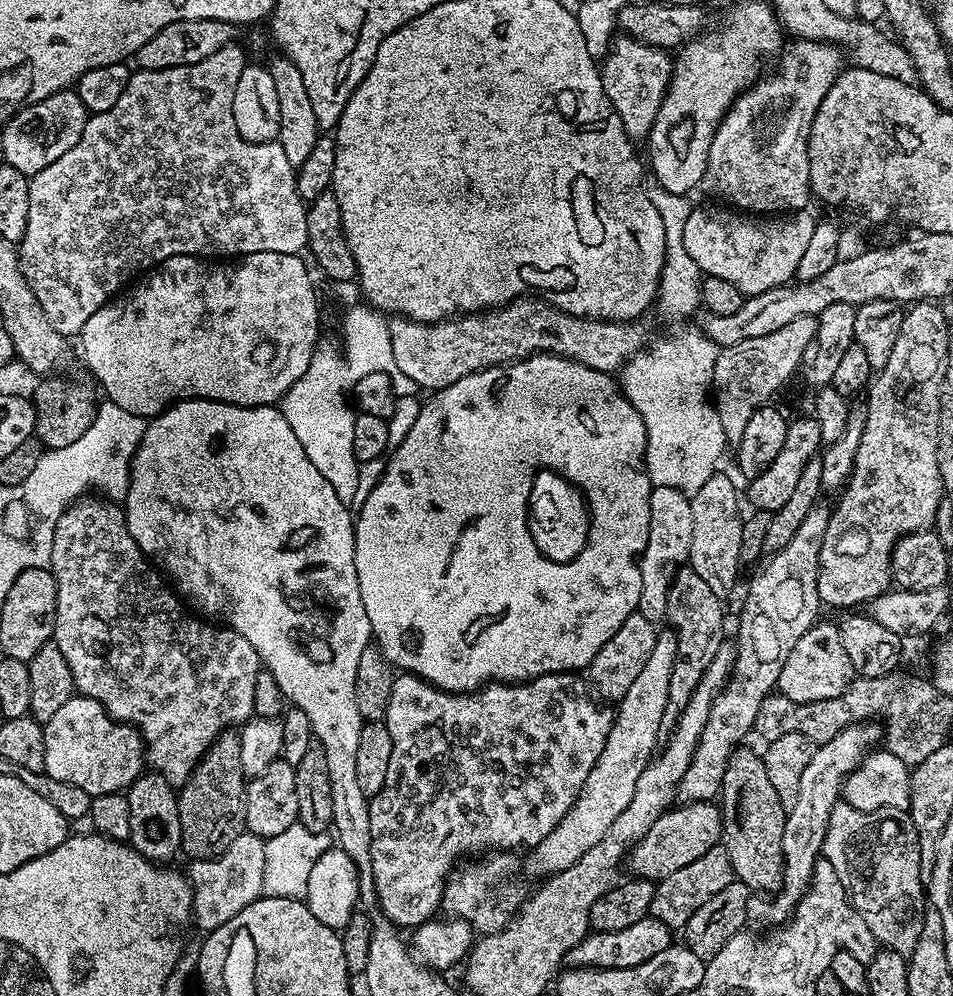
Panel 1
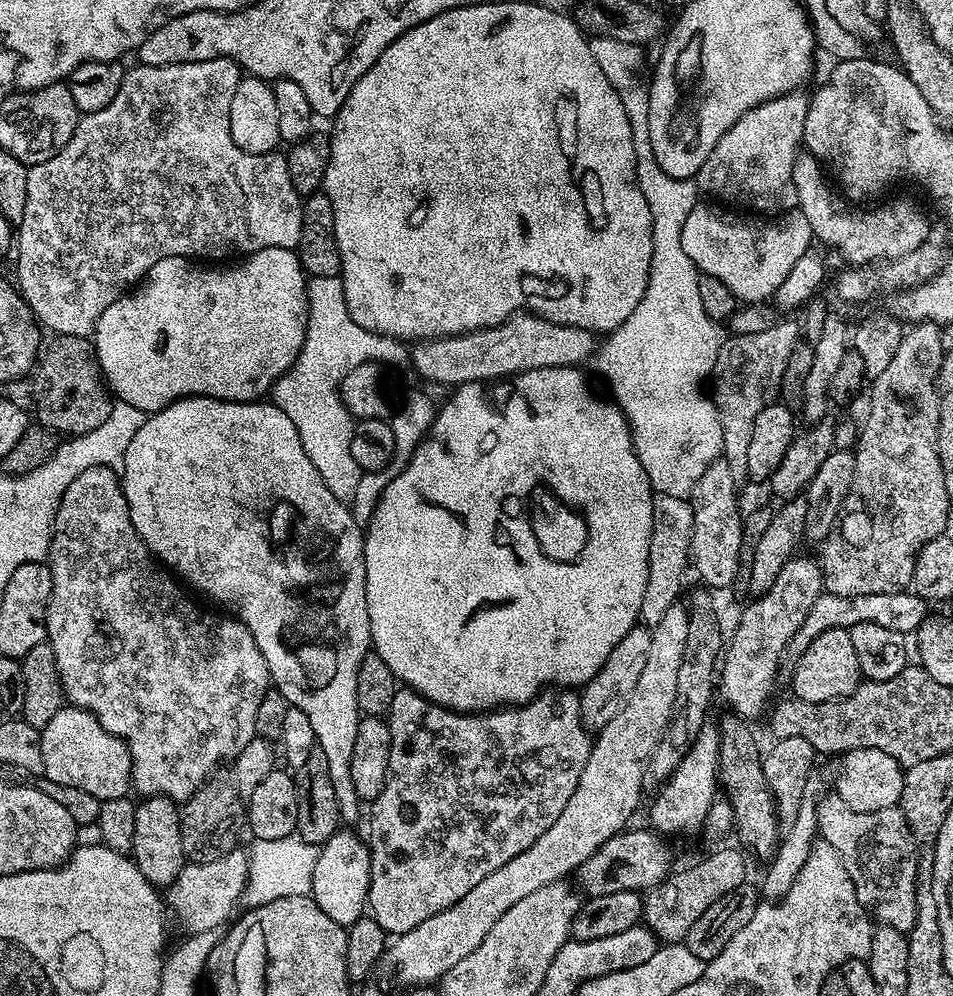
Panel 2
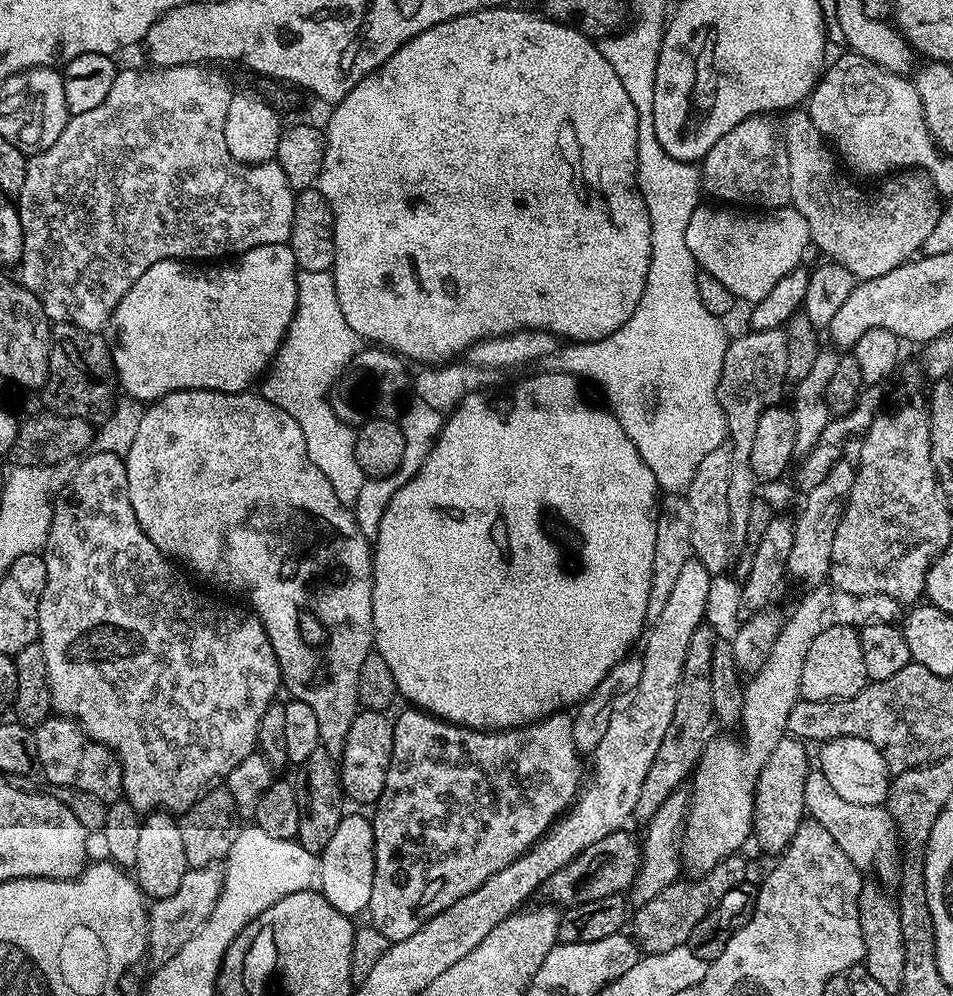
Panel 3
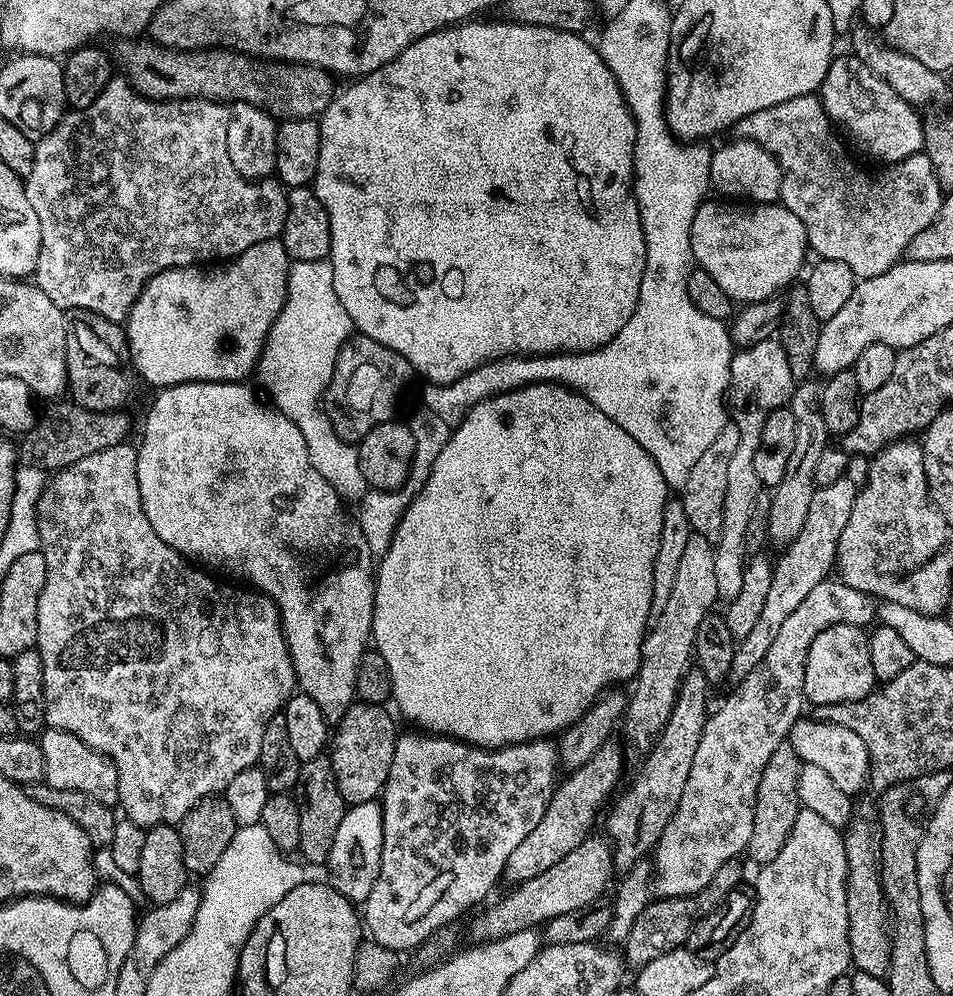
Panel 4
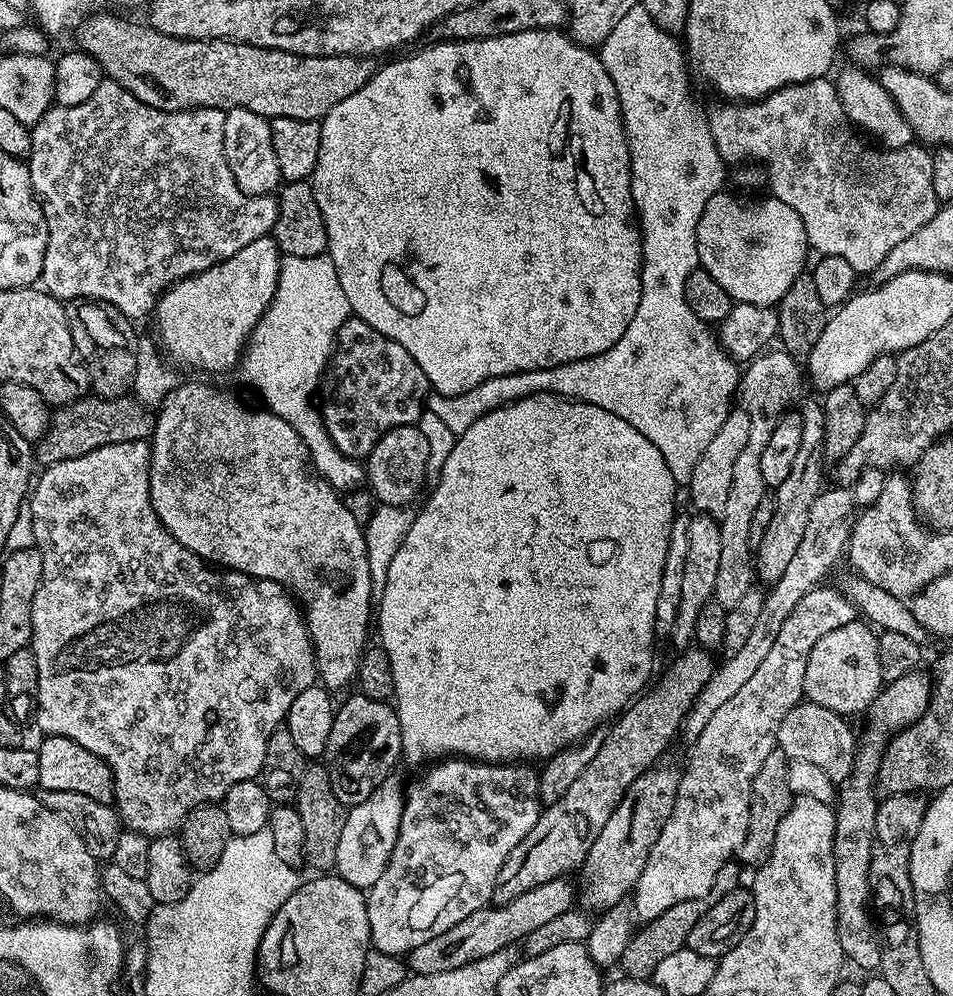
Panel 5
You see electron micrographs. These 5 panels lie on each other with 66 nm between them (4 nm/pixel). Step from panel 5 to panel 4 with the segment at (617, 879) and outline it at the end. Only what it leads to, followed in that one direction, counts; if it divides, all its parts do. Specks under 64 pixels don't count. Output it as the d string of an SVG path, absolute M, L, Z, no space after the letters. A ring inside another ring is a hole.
M689 667L684 673L676 701L666 726L647 749L644 765L636 781L624 792L608 816L607 839L612 846L612 855L617 869L627 870L637 860L645 859L655 849L660 836L666 830L670 818L682 802L682 790L686 790L686 778L690 778L690 762L702 742L702 730L710 715L708 708L709 682L700 667Z

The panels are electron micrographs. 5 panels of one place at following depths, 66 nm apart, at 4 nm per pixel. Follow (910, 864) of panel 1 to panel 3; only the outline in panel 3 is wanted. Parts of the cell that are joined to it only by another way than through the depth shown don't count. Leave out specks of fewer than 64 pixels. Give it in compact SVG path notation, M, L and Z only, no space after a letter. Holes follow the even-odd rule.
M812 770L809 771L804 787L804 811L811 819L826 826L834 842L842 846L842 854L846 854L846 858L850 858L856 868L869 868L870 871L876 872L875 879L881 885L897 883L902 859L902 841L887 807L879 804L857 806L855 802L846 802L831 788L830 782L826 782L822 773Z

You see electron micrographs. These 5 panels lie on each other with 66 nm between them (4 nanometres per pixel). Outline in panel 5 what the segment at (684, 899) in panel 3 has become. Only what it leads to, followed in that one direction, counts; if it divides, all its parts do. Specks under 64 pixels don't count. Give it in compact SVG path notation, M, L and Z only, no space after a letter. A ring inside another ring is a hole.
M735 859L726 861L722 870L718 870L718 878L714 878L714 886L710 886L710 894L702 898L690 898L690 902L678 902L678 906L670 906L670 910L658 914L650 923L640 924L633 931L626 950L622 950L619 971L624 971L621 973L633 980L648 980L652 971L658 966L658 962L674 954L674 950L687 945L690 930L694 930L694 922L698 922L698 918L702 918L702 914L706 914L706 910L710 910L714 902L718 902L737 888L741 883L740 871L742 871L741 865Z

